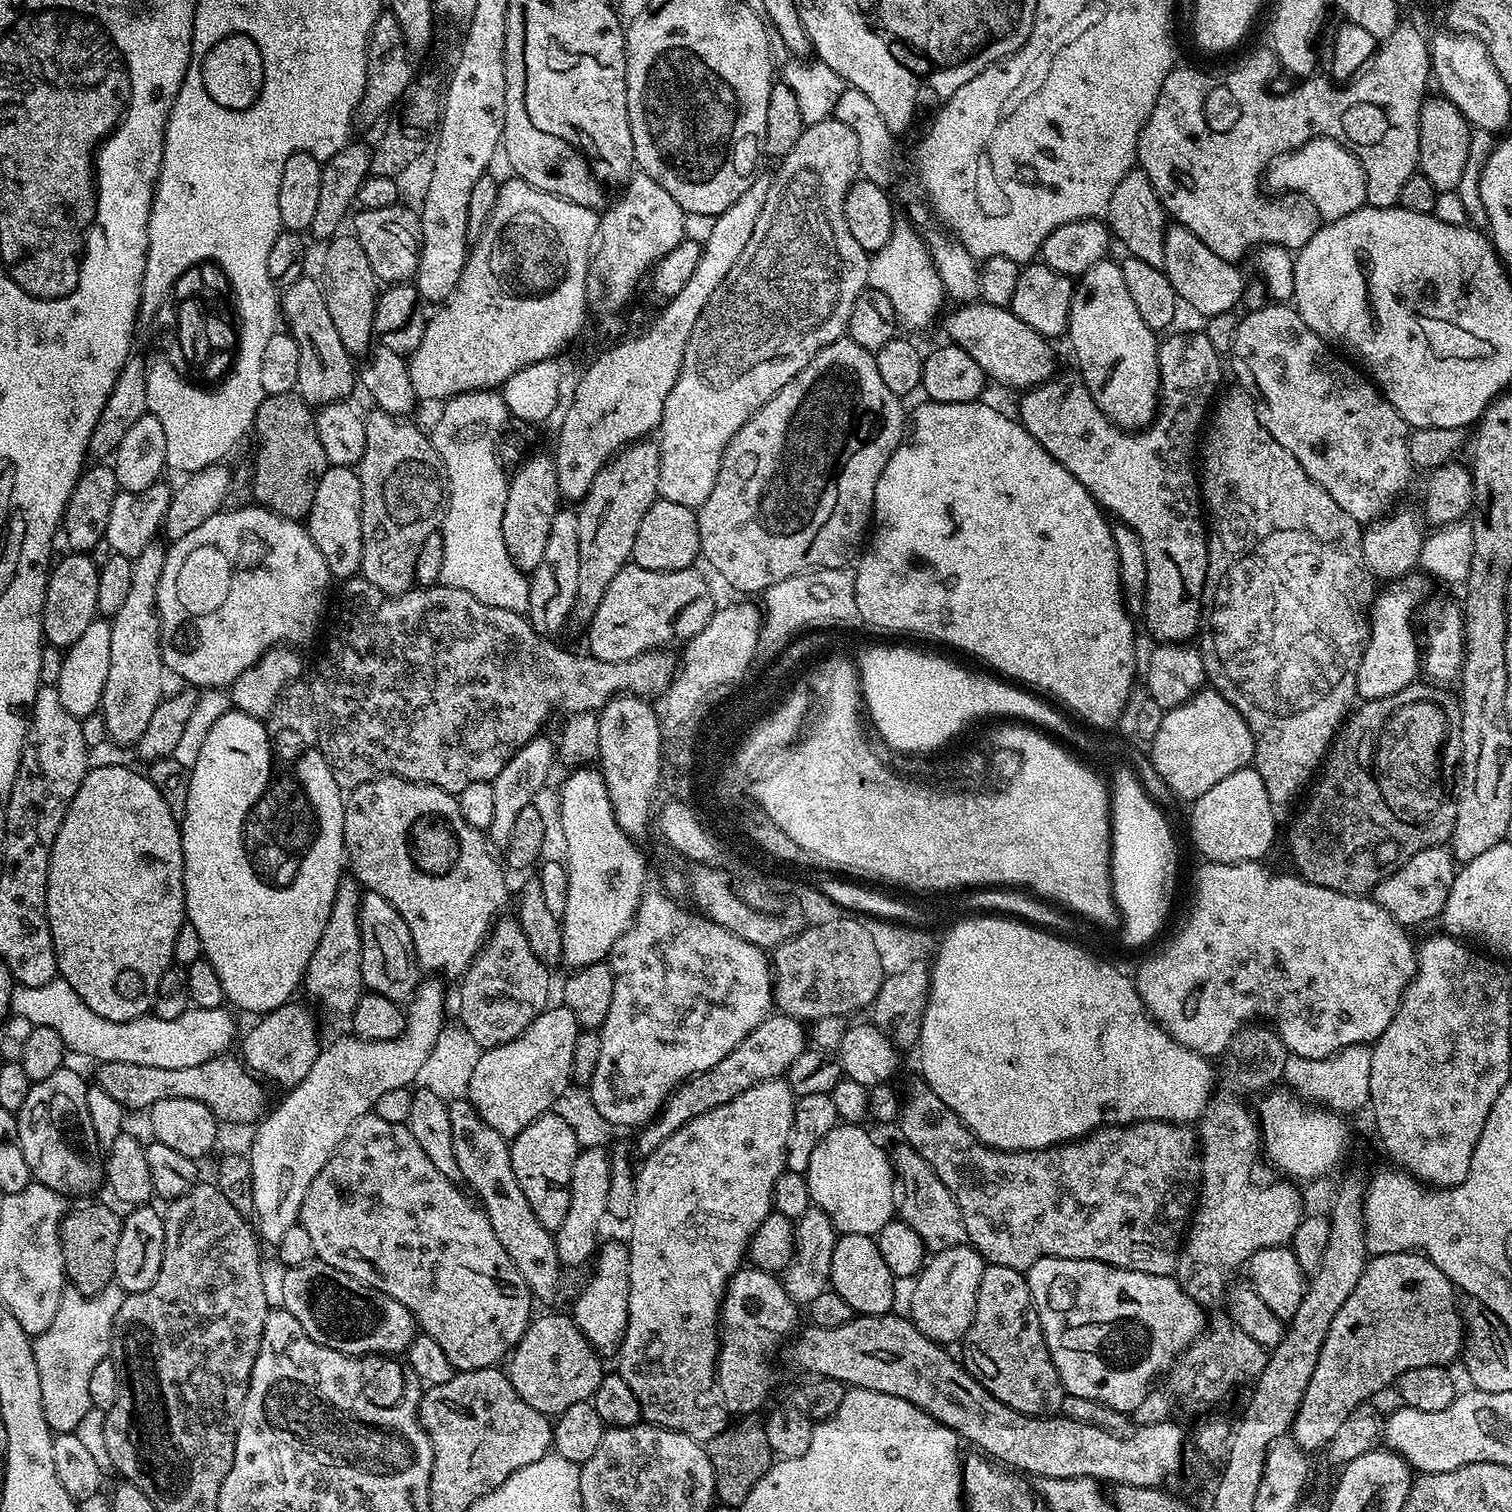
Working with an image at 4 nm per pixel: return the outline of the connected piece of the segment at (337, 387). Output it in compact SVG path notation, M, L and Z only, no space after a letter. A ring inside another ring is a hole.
M305 274L298 282L283 289L278 303L286 330L298 342L298 382L295 391L310 406L339 404L349 399L348 395L358 388L358 368L352 365L353 353L342 346L338 330L326 307L324 289L319 279L311 280Z

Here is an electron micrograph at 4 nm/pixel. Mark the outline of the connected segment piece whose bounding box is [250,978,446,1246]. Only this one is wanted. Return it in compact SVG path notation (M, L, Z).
M436 978L421 979L410 1003L406 1008L408 1021L403 1034L393 1040L364 1040L355 1034L347 1034L332 1045L321 1047L318 1058L314 1058L314 1066L310 1066L310 1074L298 1082L298 1086L287 1089L284 1101L273 1107L255 1125L256 1137L252 1140L250 1159L252 1164L252 1186L255 1206L255 1219L260 1219L258 1236L265 1245L279 1244L282 1234L290 1230L290 1226L298 1223L302 1198L306 1198L306 1190L310 1190L310 1182L318 1178L318 1170L326 1166L326 1162L336 1153L348 1131L358 1122L358 1118L369 1115L375 1109L378 1098L390 1090L407 1088L413 1083L415 1075L426 1062L427 1056L434 1050L438 1036L446 1027L444 1021L444 988Z

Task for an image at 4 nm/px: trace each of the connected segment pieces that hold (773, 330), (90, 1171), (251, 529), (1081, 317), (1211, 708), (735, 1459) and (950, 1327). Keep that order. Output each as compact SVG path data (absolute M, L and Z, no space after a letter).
M835 118L809 124L779 164L776 177L771 177L762 214L754 222L754 234L746 242L746 250L738 254L738 262L734 262L730 274L714 290L710 302L706 302L706 310L698 314L698 322L690 330L684 365L662 410L658 429L658 496L661 500L678 502L678 506L698 510L710 498L730 438L790 378L797 376L814 354L847 333L854 298L869 287L870 256L858 246L858 238L850 234L844 209L846 194L861 175L858 134L846 122Z
M71 1066L58 1069L50 1078L37 1080L32 1085L26 1102L22 1102L17 1115L18 1134L15 1143L26 1154L35 1183L54 1190L65 1198L84 1196L101 1187L104 1161L94 1122L90 1122L90 1109L86 1106L89 1085Z
M259 506L229 507L206 518L202 526L190 530L186 538L171 541L166 551L166 566L162 566L162 578L156 595L156 611L160 614L160 649L164 659L165 669L176 676L181 676L188 686L200 690L220 690L230 686L242 674L242 670L250 670L262 654L277 646L300 646L303 640L308 640L320 628L320 615L324 612L324 603L328 600L328 580L330 573L326 566L326 558L314 546L307 527L301 521L291 520L285 516L274 514L268 508Z
M1108 258L1099 260L1075 281L1066 336L1072 339L1072 352L1080 363L1078 375L1084 379L1084 385L1090 390L1098 410L1102 410L1102 414L1120 428L1139 430L1151 425L1156 416L1156 406L1160 403L1158 336L1150 330L1150 326L1146 326L1146 322L1142 322L1134 301L1130 299L1130 290L1126 290L1119 263L1111 264L1110 261Z
M1205 686L1199 692L1194 693L1186 702L1182 702L1182 706L1170 708L1165 711L1162 718L1162 726L1158 726L1158 734L1150 741L1150 759L1152 764L1157 768L1158 773L1166 780L1166 785L1170 786L1170 790L1181 801L1191 802L1197 800L1200 796L1206 794L1206 790L1210 790L1210 786L1214 786L1218 782L1222 782L1222 778L1230 778L1230 774L1234 774L1238 770L1249 767L1253 763L1256 751L1254 750L1254 738L1250 726L1246 722L1246 718L1242 718L1242 714L1238 714L1238 710L1234 710L1234 706L1230 706L1230 702L1226 702L1226 698L1222 698L1222 694L1218 694L1216 689L1211 686Z
M756 1414L745 1415L743 1418L729 1423L728 1427L722 1430L722 1434L706 1441L710 1466L714 1470L715 1499L719 1503L725 1504L730 1510L739 1509L745 1498L750 1494L750 1490L754 1490L754 1486L768 1473L768 1469L774 1463L774 1453L768 1444L766 1430L764 1429L765 1421L761 1417L759 1420L758 1417L759 1415Z
M968 1244L937 1252L925 1263L914 1280L910 1313L912 1323L925 1338L941 1346L963 1341L974 1318L978 1282L982 1280L985 1267L984 1257Z

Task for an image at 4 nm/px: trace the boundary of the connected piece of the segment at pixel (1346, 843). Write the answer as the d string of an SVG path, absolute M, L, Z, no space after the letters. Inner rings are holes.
M1431 682L1420 683L1407 684L1402 690L1398 690L1398 694L1390 694L1386 698L1363 701L1340 725L1340 731L1336 733L1336 738L1332 741L1332 746L1322 761L1324 777L1320 781L1317 779L1311 785L1313 788L1312 793L1310 793L1311 788L1307 793L1308 801L1297 810L1296 817L1293 818L1292 825L1288 828L1288 852L1292 855L1293 862L1296 863L1297 870L1295 869L1295 871L1298 873L1299 879L1307 880L1310 884L1326 886L1330 890L1347 896L1368 896L1377 884L1381 884L1387 876L1394 874L1394 870L1401 868L1407 860L1414 858L1414 854L1427 848L1443 845L1451 837L1456 821L1454 773L1457 771L1458 761L1461 759L1460 722L1453 713L1451 716L1440 705L1440 699L1443 698L1445 692L1443 687Z

